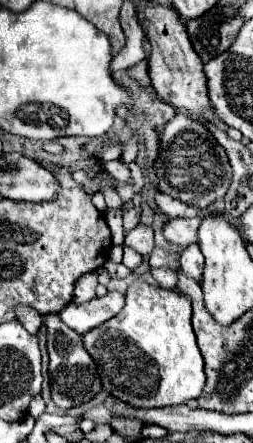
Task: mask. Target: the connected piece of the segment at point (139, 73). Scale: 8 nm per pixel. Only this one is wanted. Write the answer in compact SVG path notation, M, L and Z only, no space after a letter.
M146 59L142 60L142 62L138 63L136 66L133 66L128 73L133 79L137 80L143 86L151 86Z

